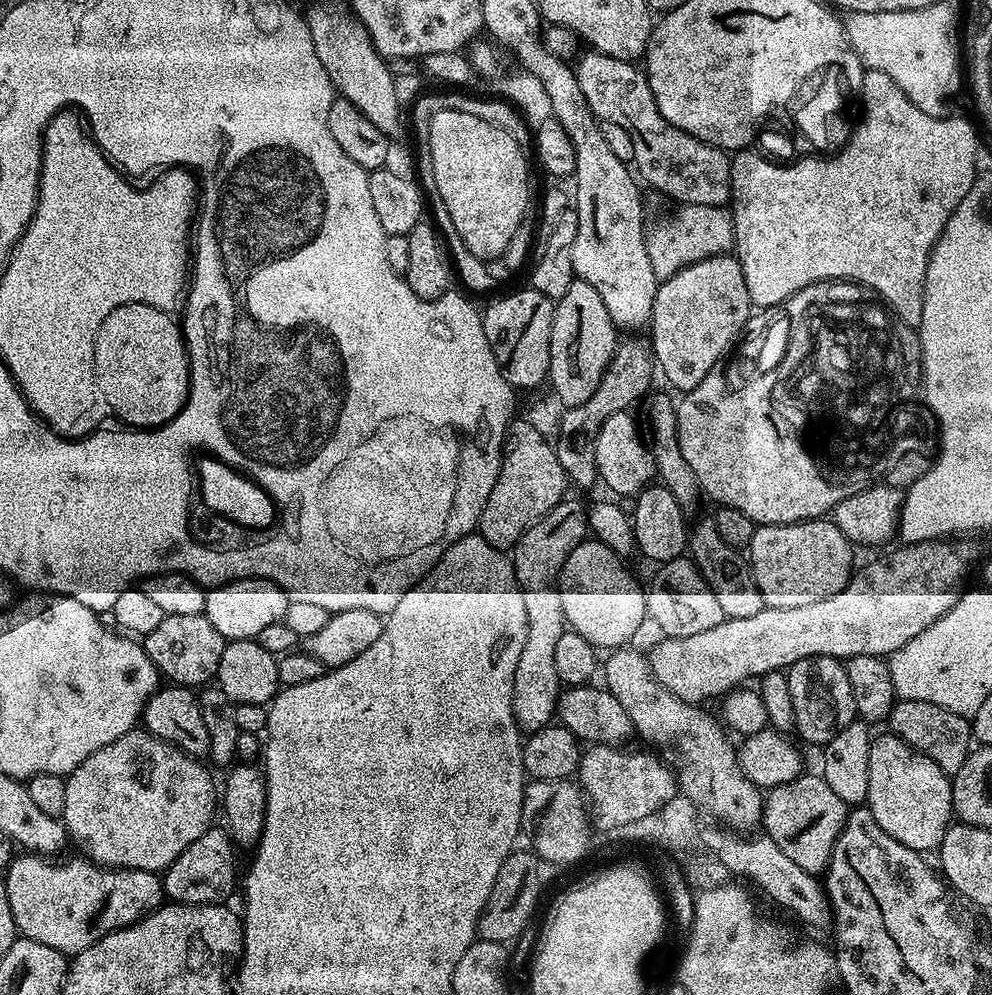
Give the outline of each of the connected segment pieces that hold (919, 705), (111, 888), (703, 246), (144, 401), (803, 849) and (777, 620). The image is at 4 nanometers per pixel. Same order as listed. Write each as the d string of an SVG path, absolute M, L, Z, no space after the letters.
M897 699L886 721L891 735L905 740L911 748L918 750L926 758L930 758L941 770L955 774L962 770L962 762L966 762L969 752L974 747L974 737L969 717L959 716L950 710L942 710L926 702Z
M35 854L17 855L3 873L2 882L6 886L6 898L10 902L10 914L14 914L17 933L23 939L42 942L42 946L63 952L65 957L78 955L106 934L117 932L131 924L139 924L145 916L165 903L164 881L155 872L97 866L80 854L65 864L59 864L60 862L56 858Z
M685 204L675 209L669 220L647 229L646 250L650 254L650 266L657 281L669 280L675 272L710 256L723 256L735 245L734 222L727 207L694 206Z
M126 303L103 319L95 335L95 380L105 405L132 428L151 430L167 424L184 408L191 369L183 331L163 309Z
M801 774L794 782L786 782L786 786L771 789L764 796L764 815L762 832L794 862L794 866L802 866L802 870L820 874L827 869L834 842L844 829L844 823L850 811L830 786L826 786L823 775L808 776Z
M927 540L921 544L900 546L897 552L872 560L865 568L857 567L852 579L838 594L822 602L810 602L810 606L769 608L765 606L754 618L725 618L714 630L702 630L693 636L674 636L661 639L661 644L650 652L652 675L670 694L693 706L703 705L703 700L723 697L737 686L743 685L751 676L762 678L767 672L791 668L794 662L811 656L834 656L847 658L858 654L870 654L887 658L893 656L910 638L918 638L926 626L934 626L942 614L956 605L964 579L968 576L968 563L976 556L972 542L945 542Z

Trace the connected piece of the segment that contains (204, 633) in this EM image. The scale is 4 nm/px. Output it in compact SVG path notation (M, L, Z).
M174 614L164 616L162 623L143 637L144 652L154 662L165 681L193 690L215 681L218 662L222 662L225 638L210 626L202 614Z

